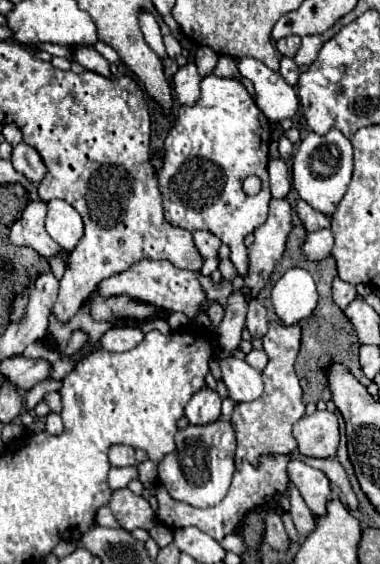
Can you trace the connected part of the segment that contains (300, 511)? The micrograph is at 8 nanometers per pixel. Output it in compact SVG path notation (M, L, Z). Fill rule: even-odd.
M294 485L288 487L288 499L292 503L292 509L290 509L290 515L292 515L292 521L298 529L298 533L302 537L308 537L308 533L312 533L312 525L316 525L316 519L314 515L310 513L310 509L306 507L302 495L298 493L298 489Z

